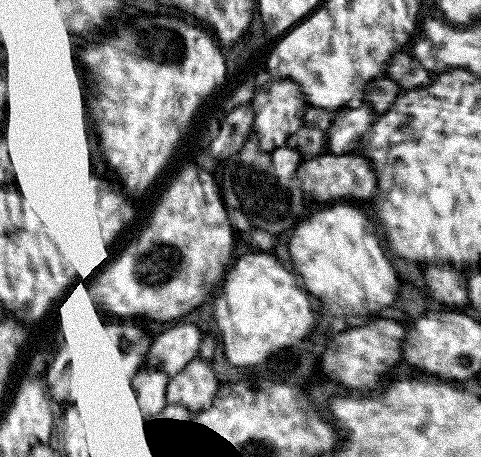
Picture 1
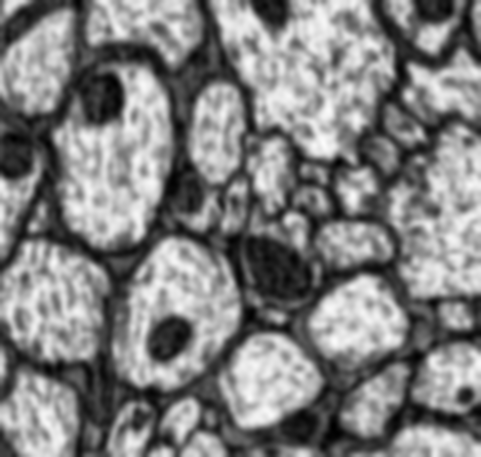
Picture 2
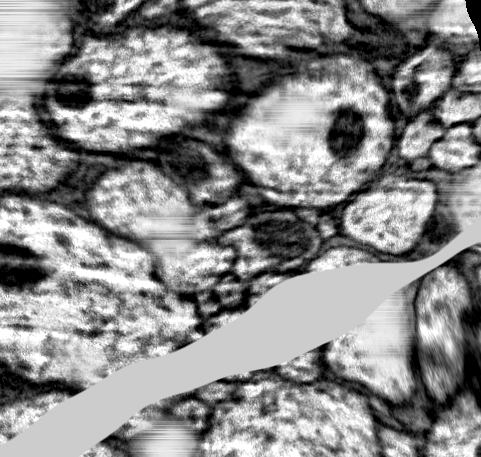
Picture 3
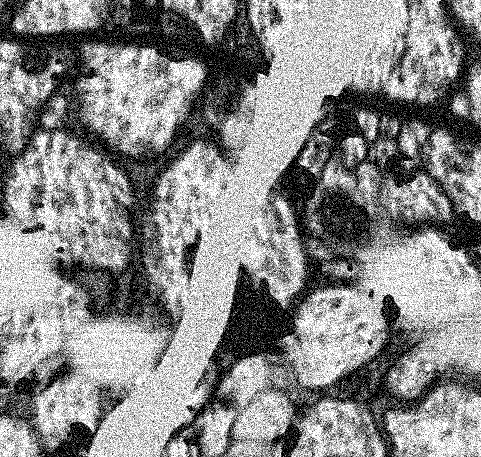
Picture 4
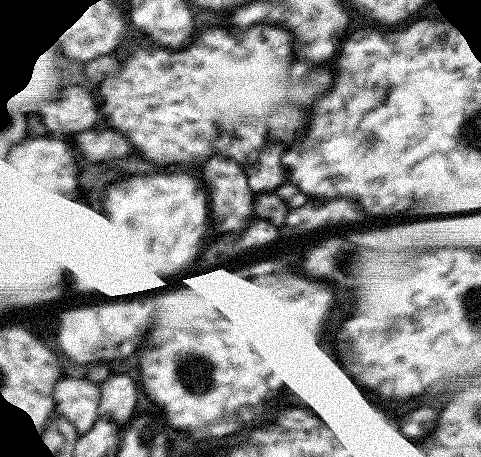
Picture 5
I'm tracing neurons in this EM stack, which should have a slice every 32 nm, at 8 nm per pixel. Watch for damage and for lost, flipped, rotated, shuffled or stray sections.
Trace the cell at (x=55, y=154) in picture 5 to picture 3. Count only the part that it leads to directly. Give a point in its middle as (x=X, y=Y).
(x=464, y=445)

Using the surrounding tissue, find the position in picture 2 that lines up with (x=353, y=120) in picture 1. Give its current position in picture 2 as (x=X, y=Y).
(x=357, y=179)

